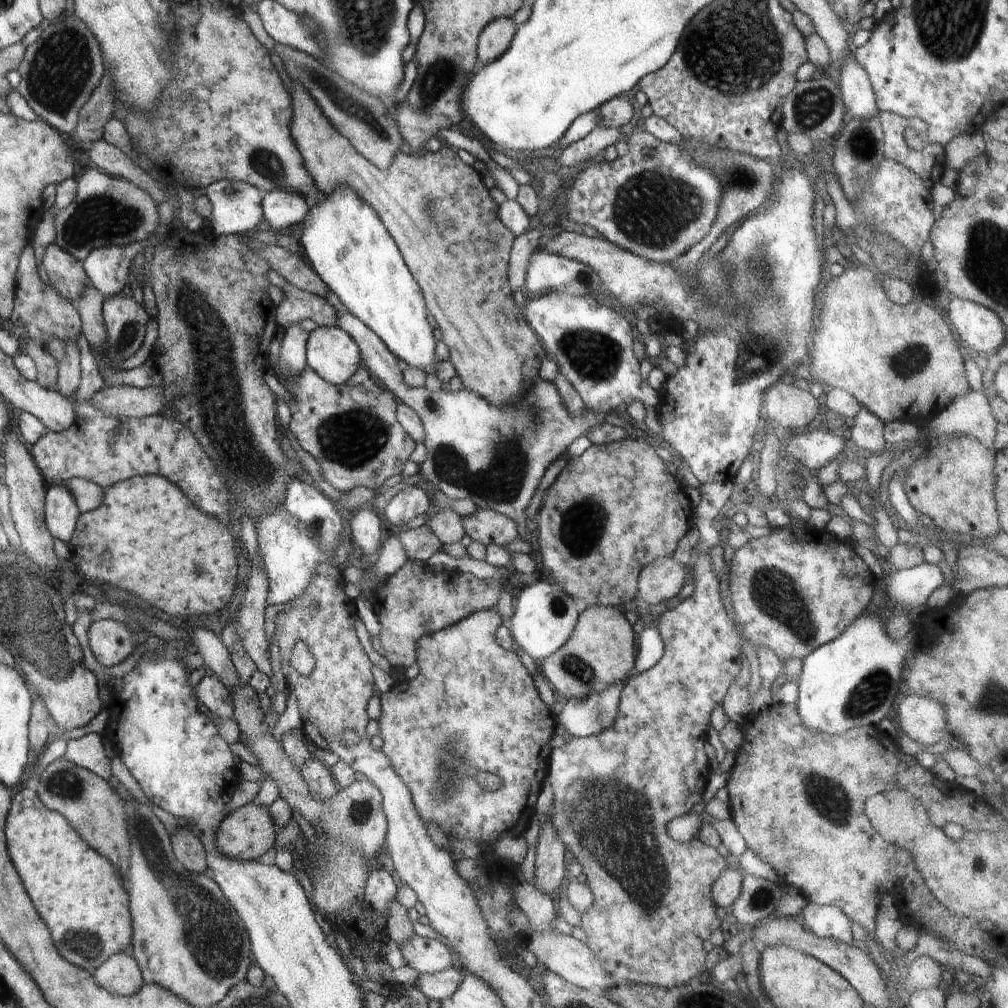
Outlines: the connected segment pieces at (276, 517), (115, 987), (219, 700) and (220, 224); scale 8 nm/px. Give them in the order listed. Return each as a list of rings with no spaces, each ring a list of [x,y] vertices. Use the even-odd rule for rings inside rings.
[[[284,504],[280,509],[273,511],[270,517],[265,517],[264,521],[256,522],[256,531],[261,551],[263,548],[265,572],[269,583],[267,605],[283,605],[293,600],[311,585],[311,578],[317,575],[318,565],[327,563],[338,567],[352,550],[350,548],[352,541],[346,540],[344,543],[341,540],[339,548],[326,557],[317,546],[317,539],[314,539],[304,526],[287,512]]]
[[[118,952],[94,972],[96,984],[110,993],[131,995],[146,983],[138,962],[130,953]]]
[[[206,676],[196,686],[195,696],[205,711],[220,719],[235,719],[235,705],[231,692],[216,676]]]
[[[220,179],[206,187],[206,197],[210,200],[211,216],[209,230],[215,235],[244,235],[264,224],[261,199],[262,194],[252,184]]]

